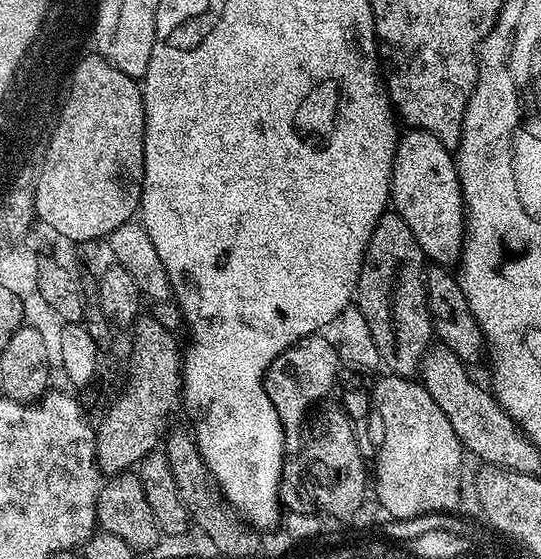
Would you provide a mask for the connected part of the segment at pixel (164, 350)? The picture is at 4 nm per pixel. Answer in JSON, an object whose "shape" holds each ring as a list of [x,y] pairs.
{"shape":[[[147,313],[136,318],[130,332],[133,345],[124,389],[95,426],[96,462],[108,477],[131,470],[145,455],[155,452],[166,433],[166,418],[178,413],[182,405],[182,347],[173,333]]]}

